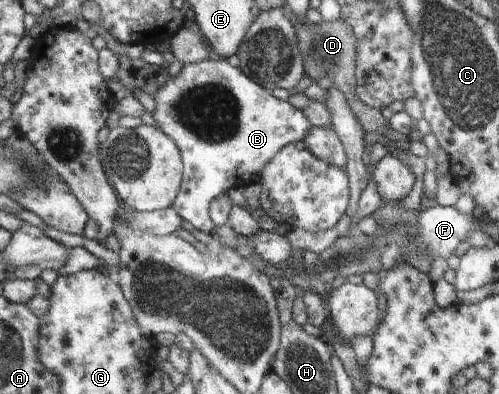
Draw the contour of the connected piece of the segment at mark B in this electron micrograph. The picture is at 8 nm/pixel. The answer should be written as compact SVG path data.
M214 55L205 61L184 65L176 77L172 77L162 89L154 93L153 98L156 101L156 111L152 116L157 129L176 143L183 162L182 182L172 209L182 220L208 234L215 227L209 217L210 203L218 195L230 192L233 188L244 188L250 181L258 179L262 167L280 149L304 141L306 133L312 129L302 110L295 109L287 101L276 99L272 92L251 81L238 67L233 67L228 59Z

